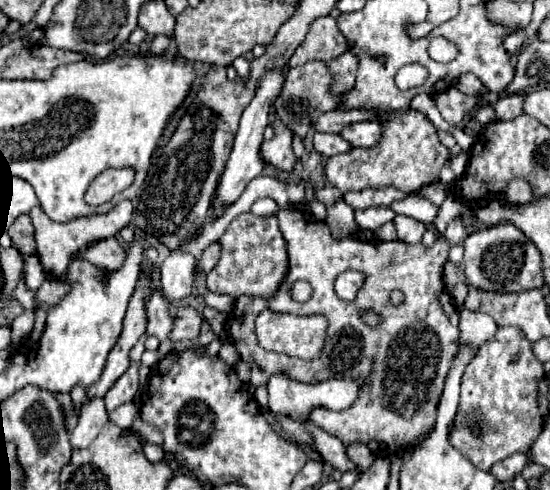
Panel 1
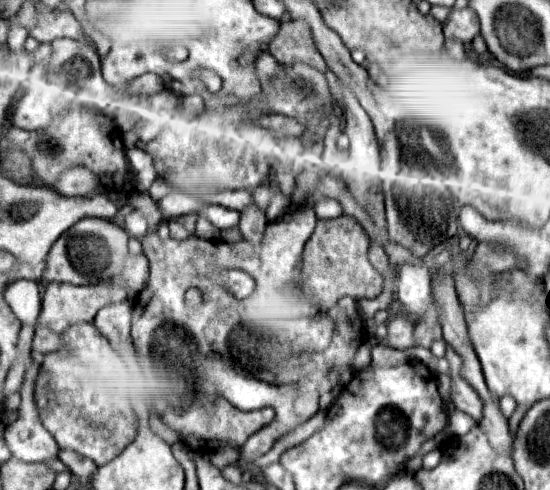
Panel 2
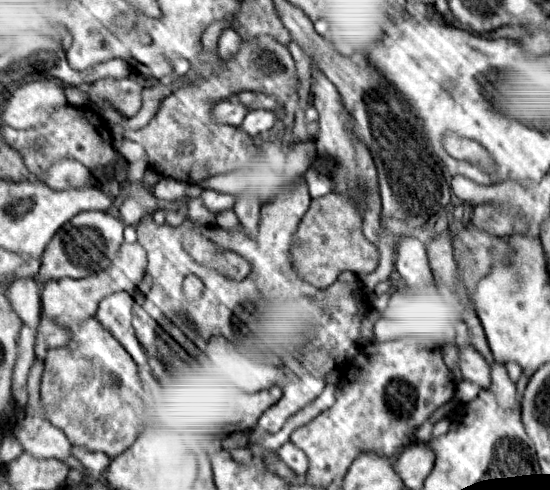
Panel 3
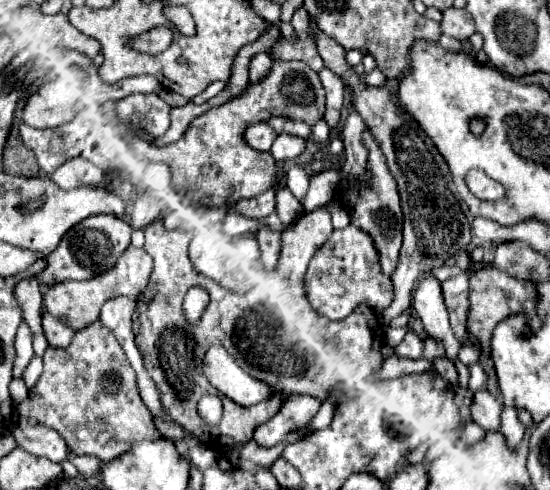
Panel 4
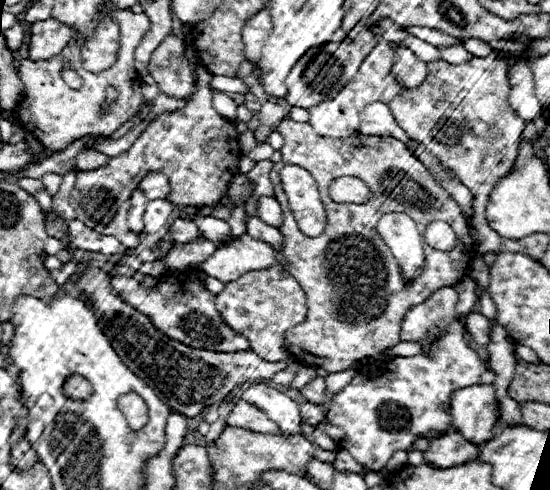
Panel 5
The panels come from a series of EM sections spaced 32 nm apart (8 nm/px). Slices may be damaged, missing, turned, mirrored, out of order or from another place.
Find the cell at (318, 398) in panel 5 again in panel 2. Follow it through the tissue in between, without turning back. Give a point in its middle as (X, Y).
(400, 335)

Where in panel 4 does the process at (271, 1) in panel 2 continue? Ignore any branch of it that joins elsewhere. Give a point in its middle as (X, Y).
(265, 10)

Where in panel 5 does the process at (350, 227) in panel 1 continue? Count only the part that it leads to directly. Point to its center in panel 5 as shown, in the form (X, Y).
(256, 228)

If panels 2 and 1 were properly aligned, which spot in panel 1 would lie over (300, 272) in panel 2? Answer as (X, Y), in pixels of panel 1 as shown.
(291, 270)

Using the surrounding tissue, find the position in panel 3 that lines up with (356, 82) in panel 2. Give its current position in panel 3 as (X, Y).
(322, 54)

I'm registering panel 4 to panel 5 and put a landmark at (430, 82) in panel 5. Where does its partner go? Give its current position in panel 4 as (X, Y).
(66, 352)

